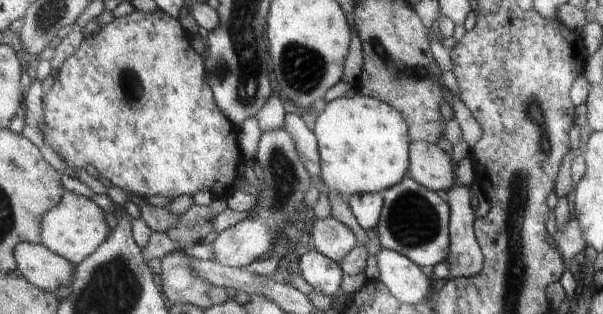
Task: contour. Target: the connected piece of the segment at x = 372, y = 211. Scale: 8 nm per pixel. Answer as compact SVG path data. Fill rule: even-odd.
M411 175L401 184L380 194L356 194L348 198L358 221L366 231L378 229L384 248L413 259L420 267L438 267L448 262L451 254L451 205L444 194L439 194Z

